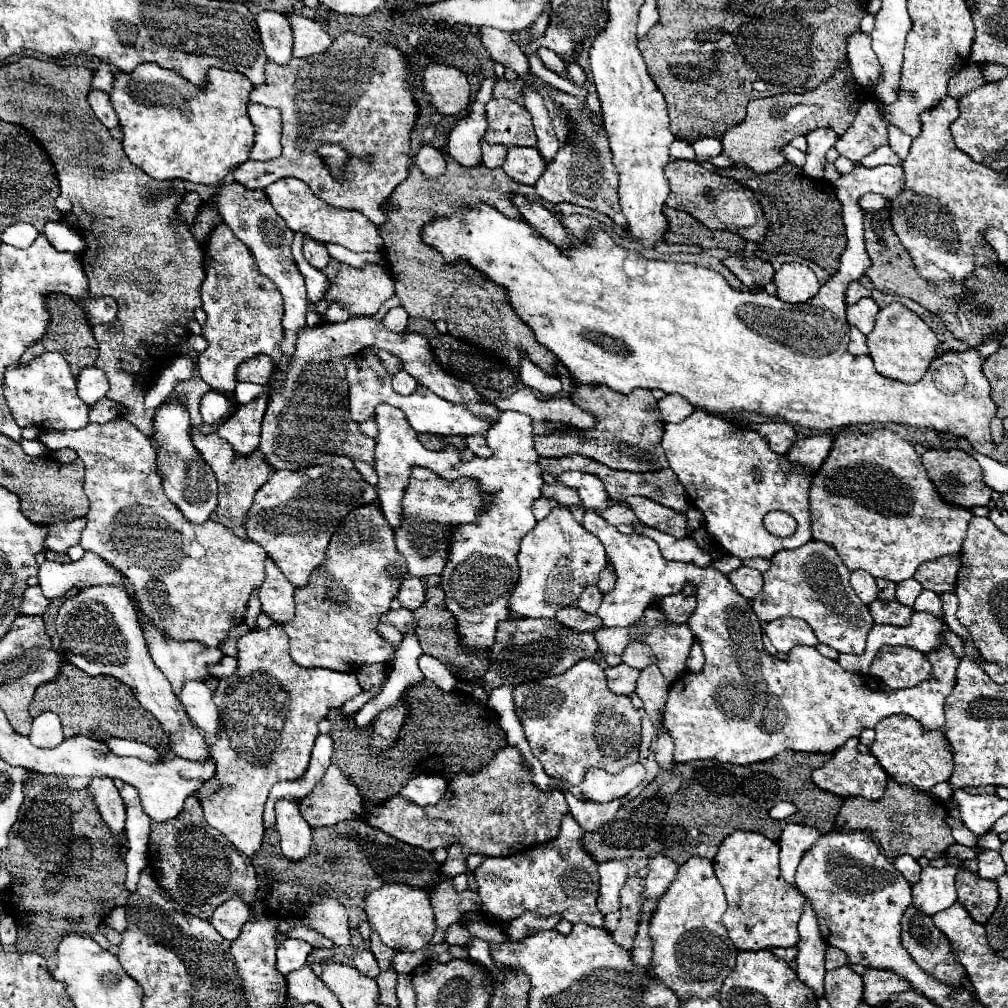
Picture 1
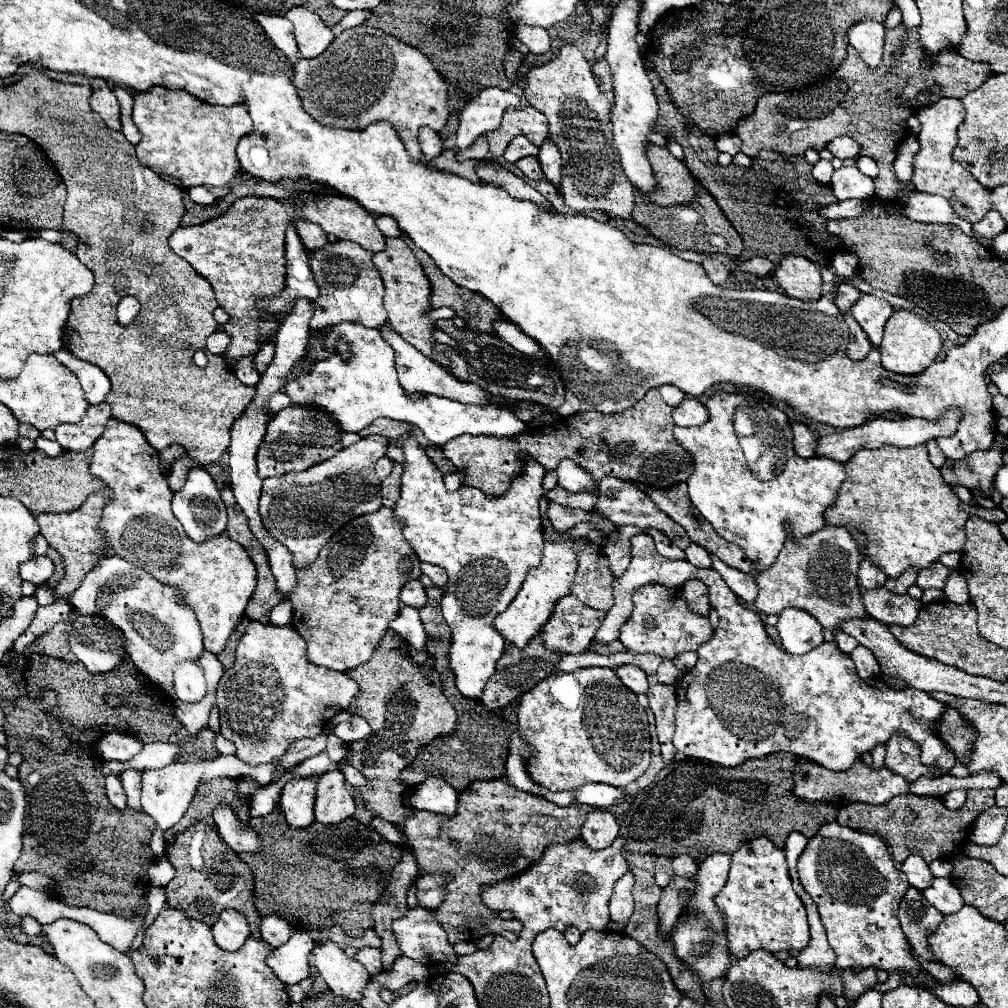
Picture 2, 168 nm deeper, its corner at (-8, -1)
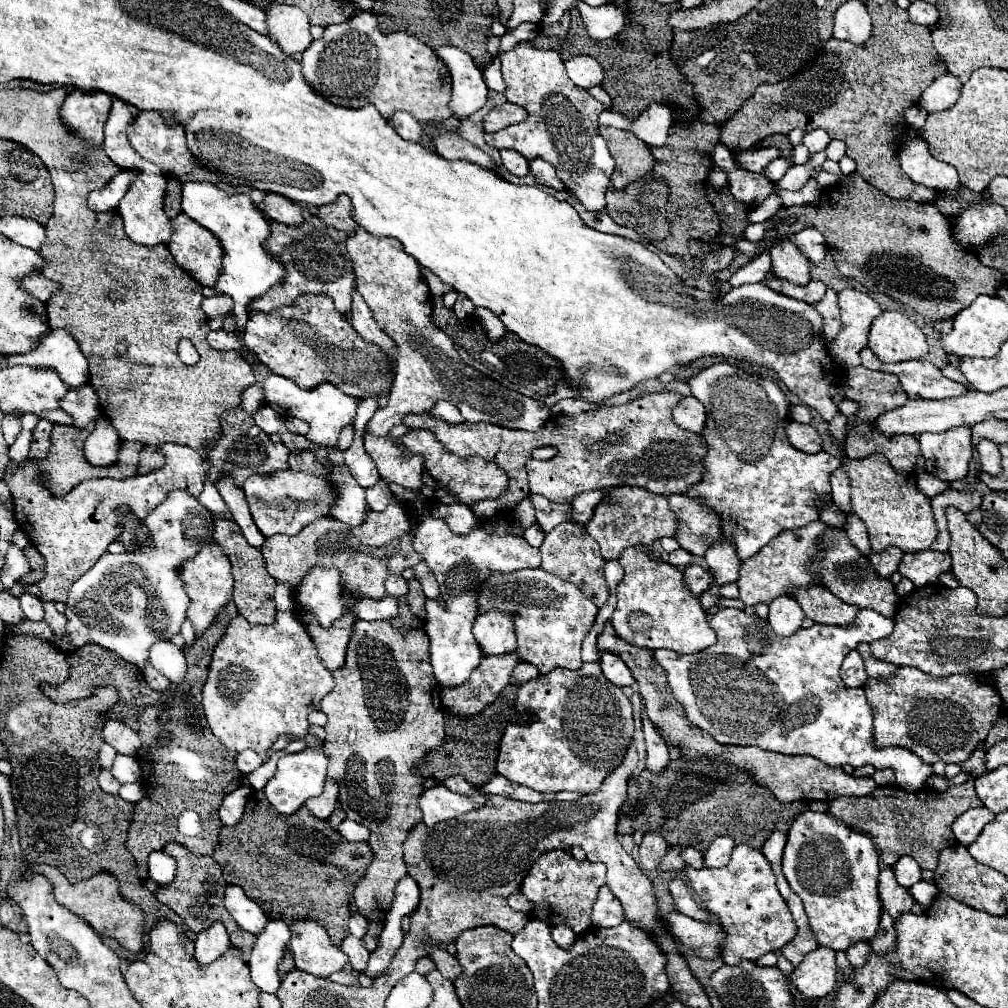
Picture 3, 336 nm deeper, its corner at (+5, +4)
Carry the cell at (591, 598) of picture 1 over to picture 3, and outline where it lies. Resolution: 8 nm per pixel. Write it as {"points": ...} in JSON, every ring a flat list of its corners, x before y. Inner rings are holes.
{"points":[[563,522,559,524,555,530,551,530,543,544,541,544,541,554,543,554,543,562,541,568,549,574,555,574,557,578,563,578,575,586,579,586,579,590,595,604,595,606,603,606,609,598,609,588,603,576,603,566,605,560,599,554,599,544,587,534,585,526,581,524,571,524,571,522]]}

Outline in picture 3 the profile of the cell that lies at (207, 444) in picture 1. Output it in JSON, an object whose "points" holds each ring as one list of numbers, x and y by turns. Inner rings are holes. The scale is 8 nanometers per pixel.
{"points":[[217,516,215,518,215,532,213,532,215,542,227,552,231,564,233,564,233,578,235,578,235,592,233,592,233,600,237,604,237,610,243,618,247,618,251,624,273,624,275,622,275,600,273,600,273,592,275,592,275,580,267,574,265,570,265,562,263,562,263,554,259,554,261,550,253,548,241,534,239,526,235,526,233,518,223,518]]}

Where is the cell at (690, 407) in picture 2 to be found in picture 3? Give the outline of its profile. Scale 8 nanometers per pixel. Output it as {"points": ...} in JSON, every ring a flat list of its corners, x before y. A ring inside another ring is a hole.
{"points":[[693,396,679,400,679,406,675,406,673,410,673,422,683,430,699,434,699,430,703,430,703,424,705,424,703,404,699,404,697,398]]}

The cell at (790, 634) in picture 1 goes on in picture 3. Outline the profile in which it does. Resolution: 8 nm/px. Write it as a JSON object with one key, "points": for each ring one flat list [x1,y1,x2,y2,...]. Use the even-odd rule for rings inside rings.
{"points":[[779,596,769,604,769,624,777,636,789,638,801,628,805,614,799,606,799,602,791,596]]}

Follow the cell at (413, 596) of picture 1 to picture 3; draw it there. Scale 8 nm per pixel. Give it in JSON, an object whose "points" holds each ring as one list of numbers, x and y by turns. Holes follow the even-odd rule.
{"points":[[389,576,385,580,385,588,387,588,387,594,389,596,395,596,395,598,401,598,401,596,407,596,407,580,403,576]]}

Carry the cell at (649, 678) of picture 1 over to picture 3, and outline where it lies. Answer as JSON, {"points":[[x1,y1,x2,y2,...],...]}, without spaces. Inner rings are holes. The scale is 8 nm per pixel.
{"points":[[643,708,643,732,647,742,647,768,653,772,661,772,669,764,669,752,665,740,655,730,655,724,647,718,645,708]]}

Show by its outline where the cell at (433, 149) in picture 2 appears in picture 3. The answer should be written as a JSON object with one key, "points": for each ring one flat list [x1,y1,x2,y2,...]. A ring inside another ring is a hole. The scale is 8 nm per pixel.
{"points":[[397,112,397,114,393,114,391,124,393,124,393,128,397,130,397,134,399,134,401,138,405,138,405,140,409,140,409,142,421,142,421,138,423,138,423,128,421,128,421,124,419,124,411,114,407,114,407,112]]}

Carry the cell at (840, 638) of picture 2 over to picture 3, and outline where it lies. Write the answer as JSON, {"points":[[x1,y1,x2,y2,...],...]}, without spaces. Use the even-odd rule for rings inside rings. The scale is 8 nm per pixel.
{"points":[[860,643,859,646,857,646,857,652,861,654,861,658,863,658,863,662,865,662,865,670,867,670,867,676,869,676,869,678,871,678,871,676,873,676,873,678,889,678,889,676,897,670,895,664,875,658,875,656,871,654,871,648,869,648,868,643]]}

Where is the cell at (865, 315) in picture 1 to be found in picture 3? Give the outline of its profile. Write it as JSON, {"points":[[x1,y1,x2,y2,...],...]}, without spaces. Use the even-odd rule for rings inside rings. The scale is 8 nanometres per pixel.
{"points":[[845,288,839,292,839,308,843,328,827,350,837,364,843,368,853,368,861,364,859,350,867,346,869,328,881,314,881,306,867,294,855,288]]}

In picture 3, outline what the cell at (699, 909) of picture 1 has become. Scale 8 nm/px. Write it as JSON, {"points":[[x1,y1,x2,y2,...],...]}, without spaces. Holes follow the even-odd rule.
{"points":[[727,836,715,838,709,844,709,848,705,850,705,854,703,854,705,868,721,868,725,862,729,862,733,846,735,846,735,842,731,838,727,838]]}

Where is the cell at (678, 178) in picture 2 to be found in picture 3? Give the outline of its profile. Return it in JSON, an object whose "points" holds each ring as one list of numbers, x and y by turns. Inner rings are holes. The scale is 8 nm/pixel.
{"points":[[599,128,601,136,607,140,609,152,615,160,615,172,613,172,613,186,615,190,627,188,627,184,643,178,647,172,651,172,657,164,655,156,651,154,649,146,635,138,635,134,627,130,617,128]]}

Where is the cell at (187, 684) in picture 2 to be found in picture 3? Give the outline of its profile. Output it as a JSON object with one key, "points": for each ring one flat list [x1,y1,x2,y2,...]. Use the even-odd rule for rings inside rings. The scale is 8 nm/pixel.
{"points":[[173,642,153,644,149,660,155,666,155,670,159,670,161,674,167,674,167,678,171,678,171,684,183,684,183,678,187,672,187,662,185,662,183,650,177,648]]}

